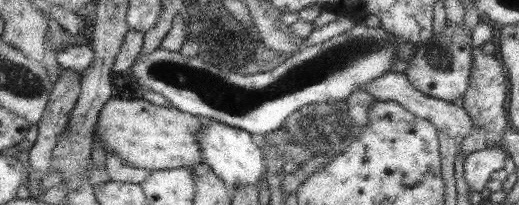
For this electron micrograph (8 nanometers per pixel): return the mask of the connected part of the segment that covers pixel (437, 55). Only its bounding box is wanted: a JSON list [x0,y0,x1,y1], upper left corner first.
[404,22,473,103]

